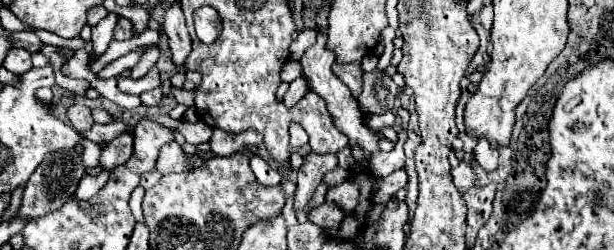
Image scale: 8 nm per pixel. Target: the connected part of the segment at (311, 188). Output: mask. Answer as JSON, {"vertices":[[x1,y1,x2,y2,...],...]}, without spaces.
{"vertices":[[309,153,305,157,303,167,297,171,299,175,297,175,297,191,295,191,295,203,293,203,295,213,309,207,309,201,311,201,317,185,321,183,323,175,327,171,335,169,337,163,339,161,337,161,337,155,335,153,325,153,325,155]]}

